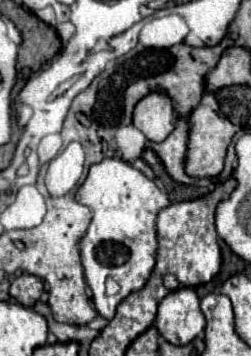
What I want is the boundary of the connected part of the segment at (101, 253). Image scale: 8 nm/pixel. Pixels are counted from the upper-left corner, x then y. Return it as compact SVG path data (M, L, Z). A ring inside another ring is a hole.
M103 159L101 163L95 163L89 167L85 181L81 183L81 187L75 193L75 201L81 205L87 205L93 211L93 219L89 223L89 229L79 241L79 251L81 251L81 261L83 261L83 269L85 269L85 281L91 289L95 309L101 317L111 319L115 315L117 305L129 293L139 291L153 271L155 253L157 253L157 213L169 205L169 197L165 191L161 191L155 185L153 179L145 177L141 171L131 167L129 163L125 163L121 159ZM107 277L113 277L121 285L121 291L115 297L105 295L105 279Z

